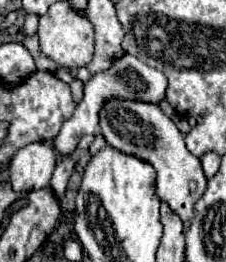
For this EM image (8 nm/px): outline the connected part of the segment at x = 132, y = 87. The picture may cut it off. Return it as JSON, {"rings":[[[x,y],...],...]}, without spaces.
{"rings":[[[121,54],[117,58],[113,58],[111,68],[93,74],[85,84],[83,84],[83,98],[75,108],[75,114],[61,126],[53,146],[55,150],[59,150],[61,154],[69,156],[81,136],[85,134],[97,134],[99,132],[99,110],[103,108],[103,104],[107,104],[109,100],[137,100],[137,102],[151,102],[151,104],[159,104],[159,98],[165,98],[167,94],[167,76],[161,74],[159,70],[147,66],[145,62],[141,62],[139,58],[135,58],[133,54]]]}

